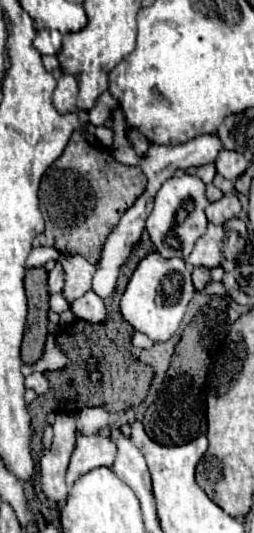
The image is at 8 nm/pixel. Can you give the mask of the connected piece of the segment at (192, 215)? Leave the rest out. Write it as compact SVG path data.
M182 175L168 179L154 199L154 209L146 219L146 231L162 257L188 257L196 239L206 233L208 219L204 209L208 199L204 195L204 183L196 175Z

